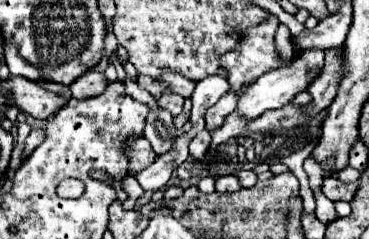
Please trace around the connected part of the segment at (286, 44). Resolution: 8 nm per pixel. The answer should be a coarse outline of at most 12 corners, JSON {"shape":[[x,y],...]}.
{"shape":[[279,25],[275,43],[283,59],[293,57],[293,41],[287,25]]}

